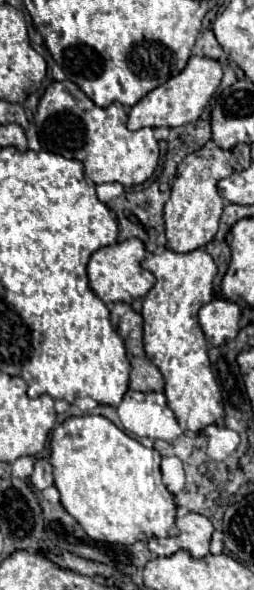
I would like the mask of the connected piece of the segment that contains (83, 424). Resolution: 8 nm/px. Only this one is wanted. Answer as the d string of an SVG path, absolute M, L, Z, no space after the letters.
M82 415L82 417L68 417L64 423L60 423L50 437L50 465L52 465L52 473L54 473L54 487L60 491L60 503L62 507L84 527L84 531L96 539L96 541L104 541L104 543L120 543L120 545L132 545L136 541L148 541L150 537L172 537L174 533L178 533L174 519L176 519L176 505L174 505L174 495L166 489L166 485L162 483L162 473L160 473L160 453L156 449L148 449L142 443L138 443L136 439L132 439L130 435L126 435L124 431L120 431L112 421L108 421L102 415Z

